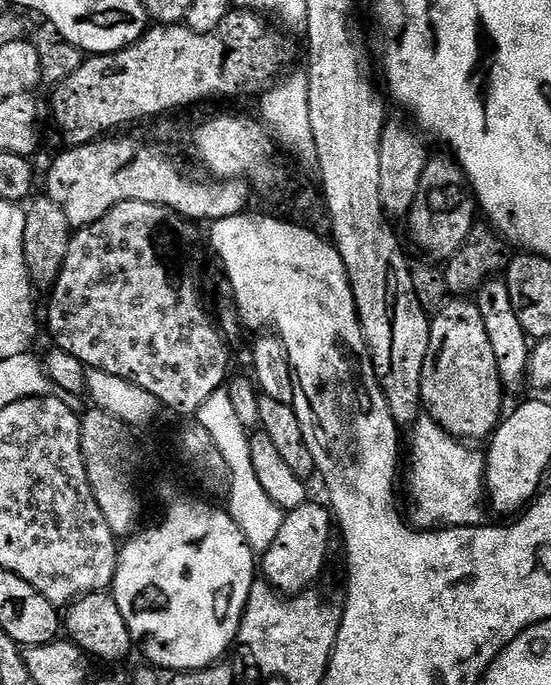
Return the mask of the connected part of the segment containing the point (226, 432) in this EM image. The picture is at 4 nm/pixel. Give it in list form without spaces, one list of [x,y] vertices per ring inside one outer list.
[[[239,407],[235,408],[201,408],[194,415],[195,421],[202,424],[210,433],[218,451],[229,468],[230,483],[228,487],[228,513],[232,520],[243,532],[247,544],[252,548],[253,555],[262,556],[273,545],[275,538],[281,529],[285,513],[270,496],[264,492],[264,488],[258,481],[255,470],[255,457],[252,454],[252,446],[248,436],[248,429],[243,426],[242,415]]]

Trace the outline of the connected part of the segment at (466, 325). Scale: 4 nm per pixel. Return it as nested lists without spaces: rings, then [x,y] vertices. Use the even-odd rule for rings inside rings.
[[[452,298],[431,317],[430,323],[430,346],[420,383],[423,411],[461,441],[487,441],[502,419],[500,407],[505,393],[480,308],[471,299]]]

